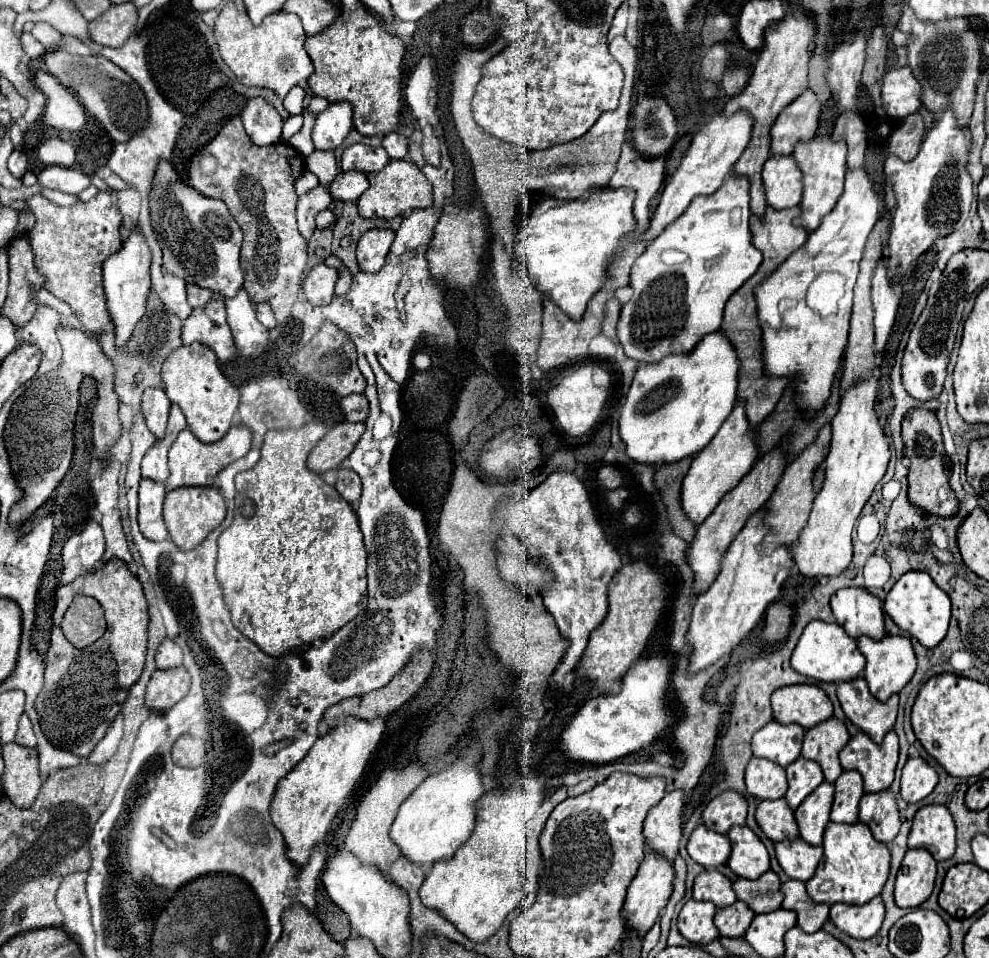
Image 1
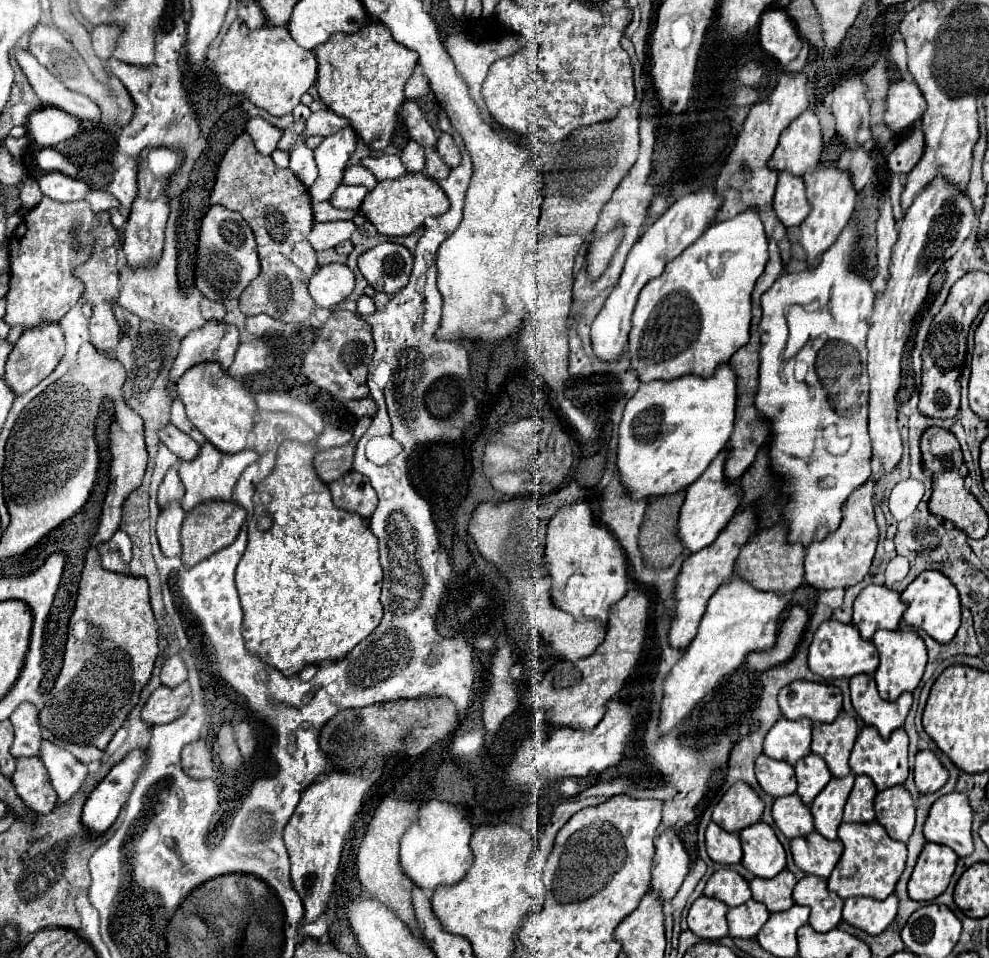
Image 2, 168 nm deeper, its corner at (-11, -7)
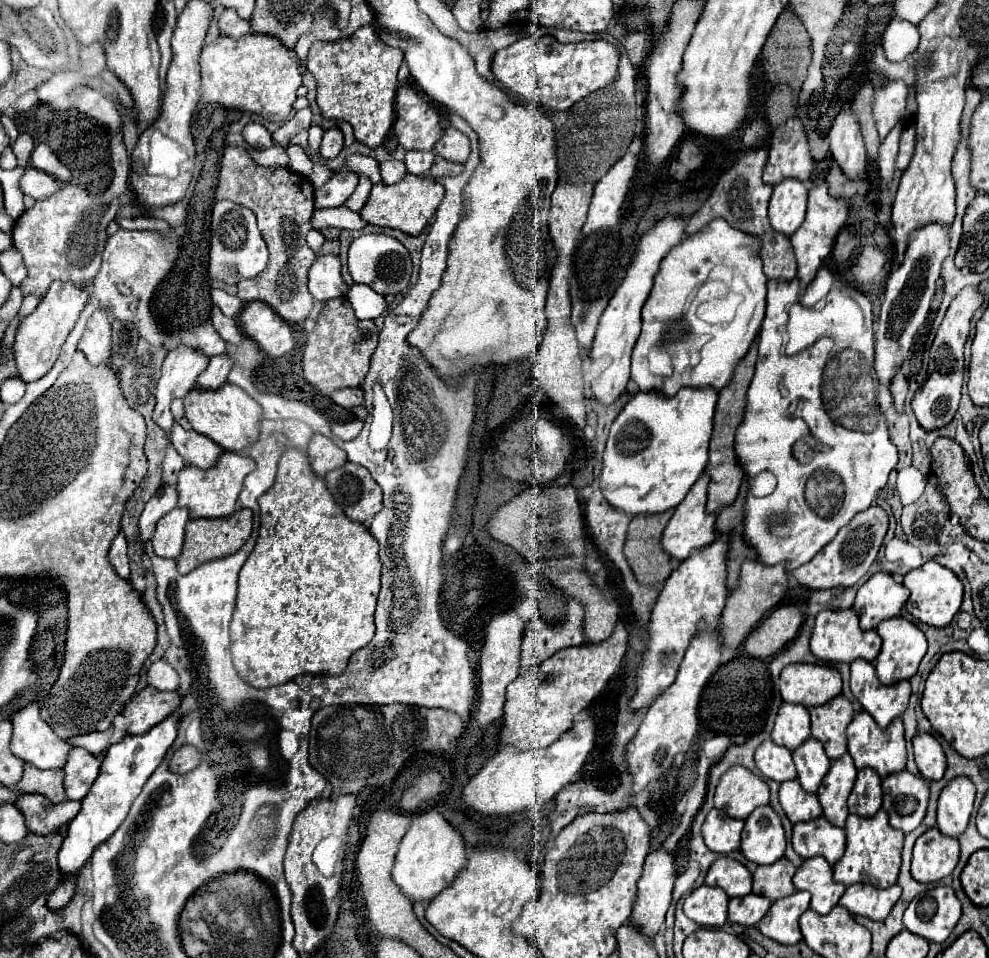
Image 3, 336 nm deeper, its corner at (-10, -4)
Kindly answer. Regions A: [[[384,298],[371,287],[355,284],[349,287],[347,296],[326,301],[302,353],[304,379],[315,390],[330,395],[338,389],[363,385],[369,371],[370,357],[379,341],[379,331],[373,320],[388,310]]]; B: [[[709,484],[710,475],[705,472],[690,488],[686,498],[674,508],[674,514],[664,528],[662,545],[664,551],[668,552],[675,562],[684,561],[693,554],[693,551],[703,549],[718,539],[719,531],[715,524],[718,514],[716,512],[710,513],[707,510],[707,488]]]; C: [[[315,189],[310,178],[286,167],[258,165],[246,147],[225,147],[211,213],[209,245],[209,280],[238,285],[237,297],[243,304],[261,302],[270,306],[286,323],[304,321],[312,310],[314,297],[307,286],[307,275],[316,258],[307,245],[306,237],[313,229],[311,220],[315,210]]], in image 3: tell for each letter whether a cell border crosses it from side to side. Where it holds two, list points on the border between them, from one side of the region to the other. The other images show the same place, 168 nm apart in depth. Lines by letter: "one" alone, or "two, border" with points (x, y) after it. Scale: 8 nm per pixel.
A: two, border (347, 296), (347, 300), (358, 318), (372, 320)
B: one
C: two, border (215, 202), (227, 199), (245, 206), (254, 215), (267, 249), (264, 268), (236, 283)

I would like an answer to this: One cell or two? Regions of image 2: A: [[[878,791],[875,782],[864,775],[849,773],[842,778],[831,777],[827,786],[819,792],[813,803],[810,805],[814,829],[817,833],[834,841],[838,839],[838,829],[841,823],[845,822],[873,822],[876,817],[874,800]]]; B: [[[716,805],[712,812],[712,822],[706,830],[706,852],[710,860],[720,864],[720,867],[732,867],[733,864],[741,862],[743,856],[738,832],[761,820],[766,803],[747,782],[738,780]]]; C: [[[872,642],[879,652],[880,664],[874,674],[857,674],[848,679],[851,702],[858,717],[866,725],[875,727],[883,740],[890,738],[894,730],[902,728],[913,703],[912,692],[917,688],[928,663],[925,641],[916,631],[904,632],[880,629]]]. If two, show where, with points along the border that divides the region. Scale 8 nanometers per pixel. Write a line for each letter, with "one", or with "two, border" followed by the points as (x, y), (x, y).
A: two, border (856, 775), (843, 807), (843, 821)
B: two, border (712, 821), (728, 831), (735, 831), (737, 833)
C: two, border (874, 674), (876, 688), (884, 699), (894, 700), (903, 692), (908, 691), (910, 693)

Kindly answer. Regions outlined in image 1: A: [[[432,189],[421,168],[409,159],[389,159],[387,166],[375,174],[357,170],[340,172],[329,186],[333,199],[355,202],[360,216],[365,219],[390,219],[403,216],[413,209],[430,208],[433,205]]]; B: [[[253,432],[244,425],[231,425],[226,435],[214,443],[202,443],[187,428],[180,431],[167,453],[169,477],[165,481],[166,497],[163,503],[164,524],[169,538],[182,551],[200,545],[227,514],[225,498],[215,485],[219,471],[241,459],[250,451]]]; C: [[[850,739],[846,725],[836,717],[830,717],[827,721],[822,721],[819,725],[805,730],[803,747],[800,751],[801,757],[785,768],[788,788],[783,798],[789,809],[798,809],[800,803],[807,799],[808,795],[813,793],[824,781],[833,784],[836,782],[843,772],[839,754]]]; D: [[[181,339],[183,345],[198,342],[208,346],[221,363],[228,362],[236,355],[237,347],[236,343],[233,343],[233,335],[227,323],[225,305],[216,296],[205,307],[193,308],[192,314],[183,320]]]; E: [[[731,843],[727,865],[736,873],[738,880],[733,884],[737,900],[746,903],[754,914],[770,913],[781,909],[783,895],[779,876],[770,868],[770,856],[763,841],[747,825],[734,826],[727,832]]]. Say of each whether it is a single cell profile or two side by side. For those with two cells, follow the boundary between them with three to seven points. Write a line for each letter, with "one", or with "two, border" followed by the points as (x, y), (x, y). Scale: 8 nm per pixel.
A: two, border (367, 174), (368, 186), (354, 201)
B: two, border (214, 484), (180, 486), (167, 491)
C: two, border (801, 757), (803, 756), (814, 761), (819, 766), (825, 780)
D: one
E: two, border (770, 870), (766, 870), (752, 880), (742, 877), (738, 878)

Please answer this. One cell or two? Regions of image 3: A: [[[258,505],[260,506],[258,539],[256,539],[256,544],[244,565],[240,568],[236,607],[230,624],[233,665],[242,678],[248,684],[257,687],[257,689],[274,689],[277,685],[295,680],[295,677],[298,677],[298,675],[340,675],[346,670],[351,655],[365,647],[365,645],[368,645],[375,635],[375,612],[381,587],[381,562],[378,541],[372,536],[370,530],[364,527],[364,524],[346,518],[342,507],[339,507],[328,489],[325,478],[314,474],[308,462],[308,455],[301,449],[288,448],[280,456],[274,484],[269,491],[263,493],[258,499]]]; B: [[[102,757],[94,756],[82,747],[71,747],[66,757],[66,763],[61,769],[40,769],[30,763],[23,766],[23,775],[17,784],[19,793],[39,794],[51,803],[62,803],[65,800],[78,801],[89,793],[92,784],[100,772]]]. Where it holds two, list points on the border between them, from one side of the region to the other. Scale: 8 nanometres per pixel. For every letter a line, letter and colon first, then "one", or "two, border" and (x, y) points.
A: one
B: two, border (61, 769), (62, 785), (66, 799)

